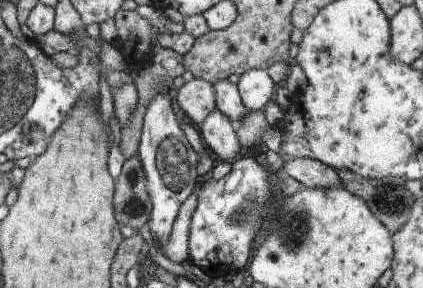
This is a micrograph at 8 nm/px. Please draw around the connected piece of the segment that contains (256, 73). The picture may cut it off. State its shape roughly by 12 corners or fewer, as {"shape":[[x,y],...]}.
{"shape":[[267,69],[248,70],[237,85],[248,111],[263,110],[276,95]]}

